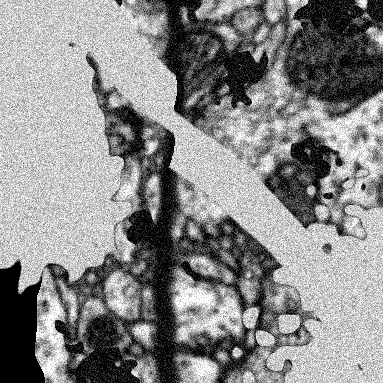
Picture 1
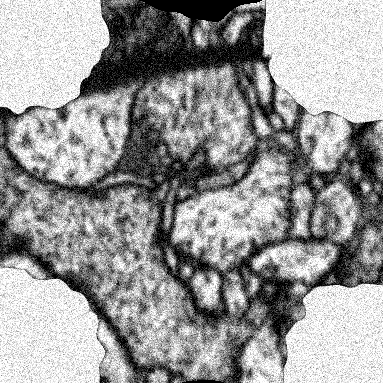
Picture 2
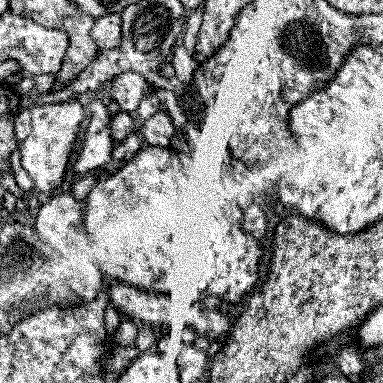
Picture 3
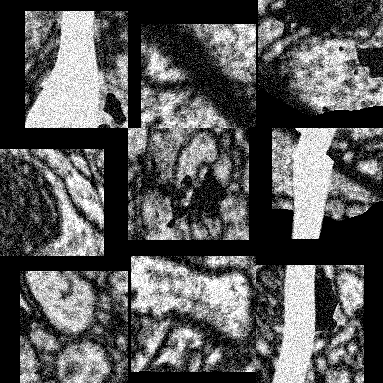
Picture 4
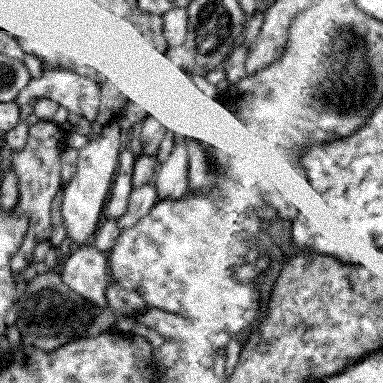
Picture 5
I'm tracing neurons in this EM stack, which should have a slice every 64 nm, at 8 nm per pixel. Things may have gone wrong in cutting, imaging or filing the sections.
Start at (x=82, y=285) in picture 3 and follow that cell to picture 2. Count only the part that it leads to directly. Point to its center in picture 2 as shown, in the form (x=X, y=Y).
(x=302, y=198)

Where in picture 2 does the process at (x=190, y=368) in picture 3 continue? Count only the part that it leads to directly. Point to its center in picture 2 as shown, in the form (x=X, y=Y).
(x=207, y=287)

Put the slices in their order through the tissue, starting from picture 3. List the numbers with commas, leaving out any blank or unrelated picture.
3, 5, 4, 1, 2

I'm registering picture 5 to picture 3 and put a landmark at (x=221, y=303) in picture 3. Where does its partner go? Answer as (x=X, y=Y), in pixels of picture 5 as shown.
(x=227, y=337)

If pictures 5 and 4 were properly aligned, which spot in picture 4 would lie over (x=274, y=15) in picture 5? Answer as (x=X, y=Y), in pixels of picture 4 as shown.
(x=66, y=163)

